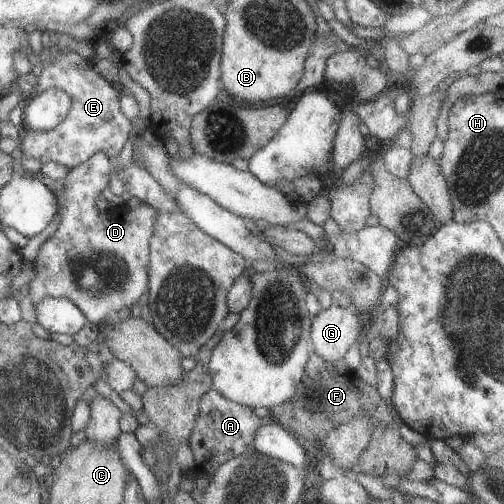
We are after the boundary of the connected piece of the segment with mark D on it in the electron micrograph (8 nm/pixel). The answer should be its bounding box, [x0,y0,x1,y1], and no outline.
[28,145,155,325]

